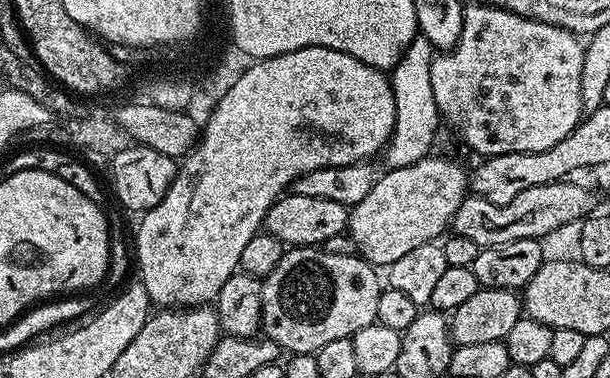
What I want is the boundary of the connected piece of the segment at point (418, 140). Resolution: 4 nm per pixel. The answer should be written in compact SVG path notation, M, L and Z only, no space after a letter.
M417 34L390 72L397 120L382 153L388 169L407 168L408 165L426 158L433 150L436 131L439 125L442 125L442 118L432 90L431 63L435 54L436 51L428 39L422 34Z

